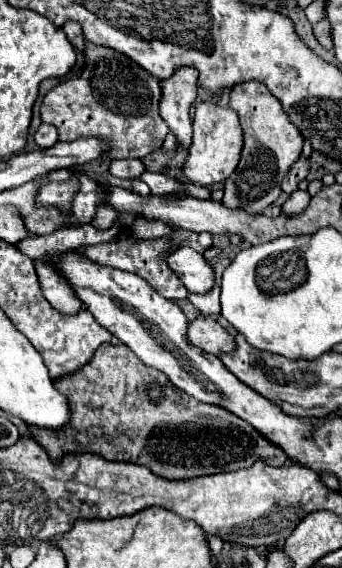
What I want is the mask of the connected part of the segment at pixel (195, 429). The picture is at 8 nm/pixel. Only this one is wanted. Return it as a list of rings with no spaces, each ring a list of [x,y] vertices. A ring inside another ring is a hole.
[[[118,341],[98,347],[86,367],[74,375],[56,379],[54,387],[68,399],[70,423],[60,429],[26,425],[32,439],[42,443],[42,449],[48,451],[54,463],[60,463],[62,457],[70,453],[94,453],[106,461],[146,465],[154,475],[178,481],[248,469],[258,459],[274,467],[288,463],[286,453],[262,437],[250,423],[226,409],[200,403],[188,393],[182,393],[162,371],[146,367]],[[268,447],[274,447],[272,457],[268,457],[272,453],[266,451]],[[160,459],[182,459],[182,463]]]

